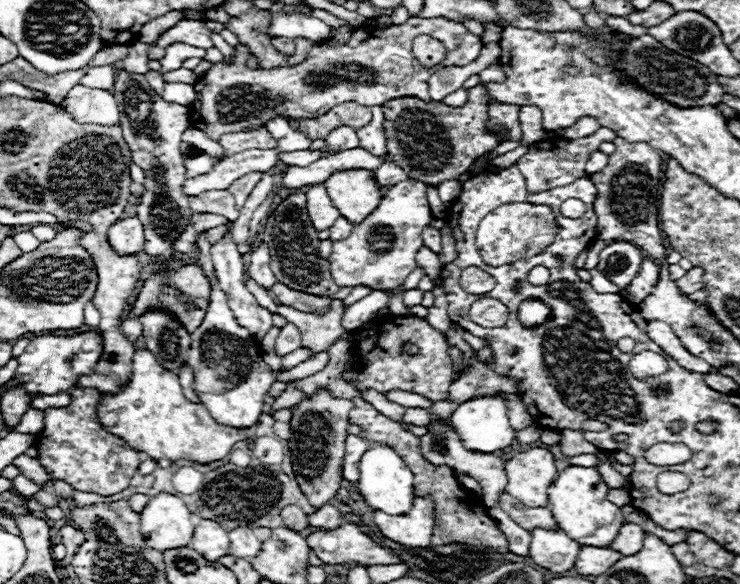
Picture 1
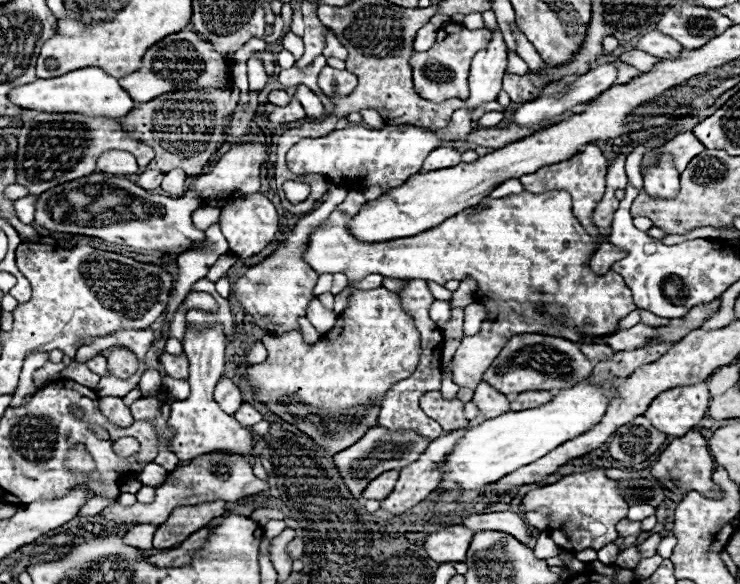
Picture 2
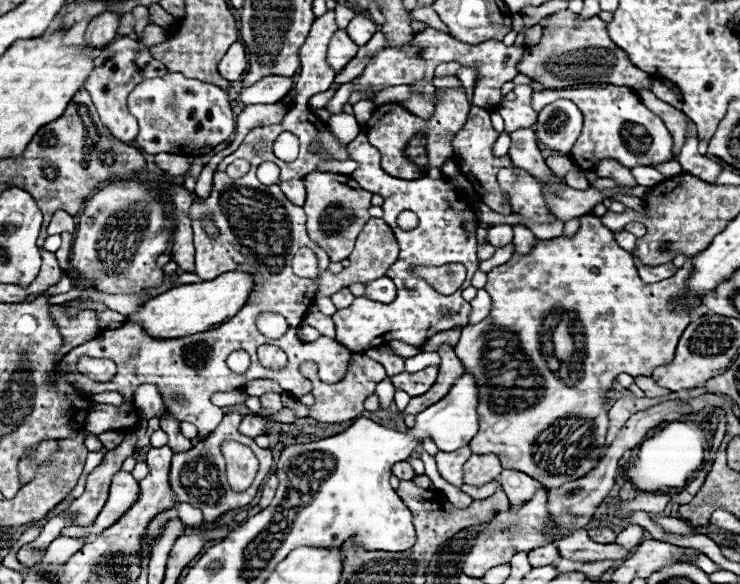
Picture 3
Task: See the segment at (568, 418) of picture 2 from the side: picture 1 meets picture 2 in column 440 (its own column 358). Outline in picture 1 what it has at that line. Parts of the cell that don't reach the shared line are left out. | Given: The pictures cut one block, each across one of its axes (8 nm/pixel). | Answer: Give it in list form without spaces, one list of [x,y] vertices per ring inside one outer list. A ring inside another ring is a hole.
[[[376,442],[372,448],[368,448],[362,458],[360,458],[360,480],[358,480],[358,490],[368,502],[370,508],[382,510],[382,512],[408,512],[412,506],[412,496],[414,496],[414,486],[412,486],[414,474],[408,470],[404,460],[394,452],[392,446],[384,442]]]

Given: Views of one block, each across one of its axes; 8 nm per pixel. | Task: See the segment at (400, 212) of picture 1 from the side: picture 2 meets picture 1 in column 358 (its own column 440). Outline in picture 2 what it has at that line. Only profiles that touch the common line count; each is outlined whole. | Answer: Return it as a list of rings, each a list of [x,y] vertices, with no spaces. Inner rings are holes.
[[[634,144],[620,146],[616,158],[608,166],[606,174],[606,192],[604,198],[598,202],[593,213],[593,223],[598,228],[598,238],[588,236],[586,228],[578,222],[578,218],[572,214],[572,202],[568,192],[564,190],[548,190],[544,194],[532,194],[532,192],[520,192],[506,198],[490,198],[486,196],[482,204],[466,208],[464,212],[458,212],[456,216],[450,216],[436,228],[430,228],[426,232],[420,232],[416,236],[400,238],[400,240],[388,240],[388,242],[374,242],[366,244],[356,240],[348,230],[346,222],[360,210],[360,206],[366,202],[364,196],[356,190],[350,190],[346,200],[336,206],[332,216],[312,232],[308,240],[308,248],[304,252],[304,262],[310,264],[312,270],[318,274],[324,272],[344,272],[348,280],[360,280],[366,274],[382,274],[388,278],[420,278],[420,280],[432,280],[438,284],[446,284],[448,280],[476,280],[480,296],[476,294],[476,302],[480,302],[486,308],[486,320],[480,326],[480,332],[474,336],[464,336],[460,348],[454,354],[452,360],[452,374],[454,382],[458,386],[476,388],[482,380],[484,370],[494,362],[494,358],[504,348],[504,342],[508,336],[516,334],[540,334],[548,328],[576,328],[582,330],[584,336],[580,338],[582,344],[594,344],[592,340],[598,336],[606,336],[618,330],[618,324],[622,318],[626,318],[632,310],[636,310],[636,304],[632,300],[632,290],[624,284],[622,276],[616,276],[616,272],[608,274],[594,274],[588,268],[588,260],[596,252],[598,244],[604,242],[612,232],[612,216],[618,208],[618,200],[614,198],[616,188],[626,188],[626,172],[624,162],[628,154],[634,150]]]

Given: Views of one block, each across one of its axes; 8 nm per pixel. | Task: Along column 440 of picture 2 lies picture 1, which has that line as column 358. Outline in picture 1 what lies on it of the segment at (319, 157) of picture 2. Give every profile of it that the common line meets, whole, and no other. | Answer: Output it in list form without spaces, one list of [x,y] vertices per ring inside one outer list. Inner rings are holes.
[[[340,126],[336,130],[332,130],[326,138],[328,146],[334,150],[350,150],[350,148],[358,148],[360,140],[356,136],[356,130],[350,126]]]

